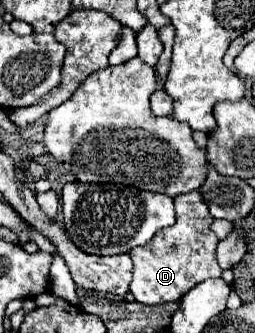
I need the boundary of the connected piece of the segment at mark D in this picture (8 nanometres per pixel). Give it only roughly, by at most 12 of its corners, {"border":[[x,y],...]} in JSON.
{"border":[[199,191],[135,247],[131,293],[159,305],[221,277]]}

